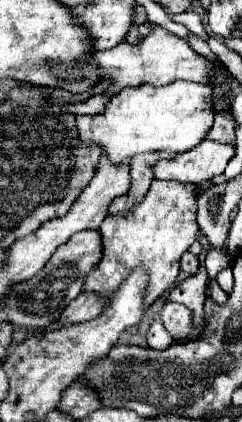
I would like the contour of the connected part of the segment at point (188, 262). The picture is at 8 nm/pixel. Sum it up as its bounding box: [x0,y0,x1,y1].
[181,252,199,276]

